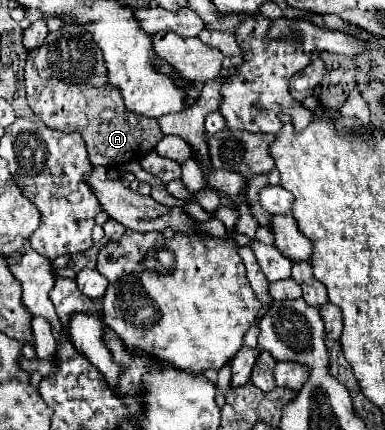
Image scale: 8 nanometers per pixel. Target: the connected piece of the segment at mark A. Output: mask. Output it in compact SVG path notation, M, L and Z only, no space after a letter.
M47 16L45 24L49 28L45 44L31 50L25 64L27 102L35 116L49 128L79 132L87 144L91 164L115 168L131 160L141 160L141 156L151 152L163 138L157 120L137 116L125 108L121 92L107 80L101 48L97 48L97 44L77 44L93 42L83 26L69 24L59 16Z

